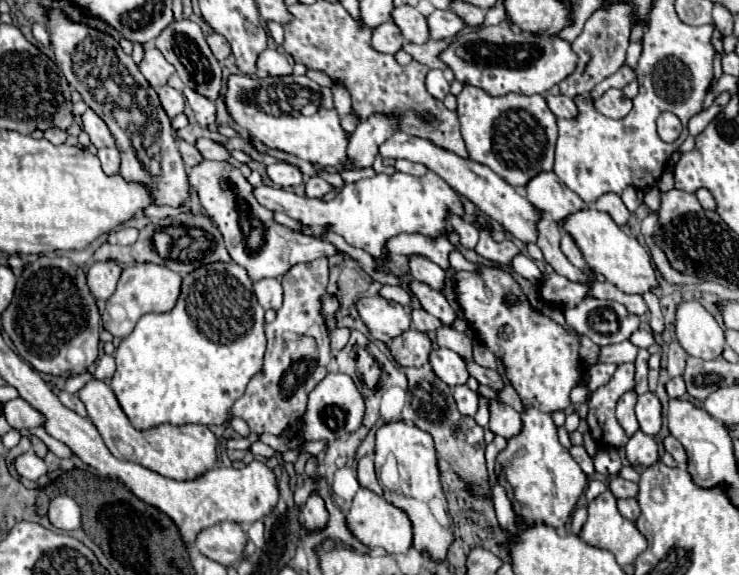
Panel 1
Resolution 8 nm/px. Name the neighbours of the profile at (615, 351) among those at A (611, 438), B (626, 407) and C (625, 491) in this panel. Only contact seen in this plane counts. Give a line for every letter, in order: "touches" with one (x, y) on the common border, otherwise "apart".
A: touches (625, 363)
B: apart
C: apart

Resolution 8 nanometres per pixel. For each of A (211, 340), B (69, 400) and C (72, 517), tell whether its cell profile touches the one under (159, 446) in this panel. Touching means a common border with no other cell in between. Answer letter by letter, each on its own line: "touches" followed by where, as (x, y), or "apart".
A: touches (153, 427)
B: touches (83, 403)
C: apart

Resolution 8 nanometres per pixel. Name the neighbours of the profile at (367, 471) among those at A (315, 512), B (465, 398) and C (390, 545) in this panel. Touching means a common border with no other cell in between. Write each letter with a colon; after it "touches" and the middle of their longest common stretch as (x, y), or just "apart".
A: apart
B: apart
C: touches (372, 491)

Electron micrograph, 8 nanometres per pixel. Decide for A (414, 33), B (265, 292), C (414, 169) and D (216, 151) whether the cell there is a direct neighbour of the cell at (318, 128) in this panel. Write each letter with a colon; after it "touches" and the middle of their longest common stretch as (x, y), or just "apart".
A: apart
B: apart
C: apart
D: apart

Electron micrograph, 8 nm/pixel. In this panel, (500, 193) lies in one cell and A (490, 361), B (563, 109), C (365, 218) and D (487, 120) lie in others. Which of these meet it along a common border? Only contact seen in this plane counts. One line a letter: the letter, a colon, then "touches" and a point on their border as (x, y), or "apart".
A: apart
B: apart
C: touches (445, 181)
D: touches (495, 173)

